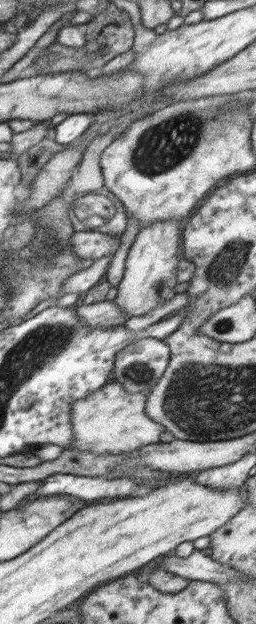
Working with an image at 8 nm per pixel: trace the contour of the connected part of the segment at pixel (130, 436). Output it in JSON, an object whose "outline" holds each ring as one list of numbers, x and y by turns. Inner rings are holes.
{"outline":[[109,382,95,394,75,402,72,406,72,436,71,444,65,448,88,450,95,454,120,454,132,452,148,444,159,443,159,435,166,428,158,422,153,422,145,414,147,394,129,393,125,386]]}

